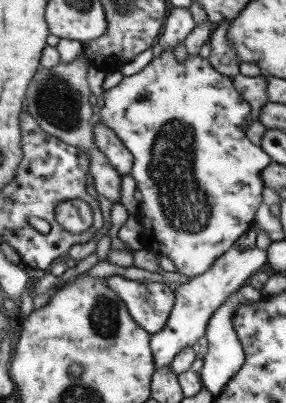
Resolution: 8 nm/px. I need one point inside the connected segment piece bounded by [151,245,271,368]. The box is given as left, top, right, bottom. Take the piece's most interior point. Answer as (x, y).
(199, 299)

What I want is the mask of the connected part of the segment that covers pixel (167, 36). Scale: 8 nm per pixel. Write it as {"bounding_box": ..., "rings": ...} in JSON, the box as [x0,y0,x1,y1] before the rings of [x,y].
{"bounding_box":[160,7,196,50],"rings":[[[174,7],[172,16],[168,17],[168,24],[164,35],[160,39],[163,50],[176,50],[180,44],[188,40],[188,36],[196,30],[194,14],[188,7]]]}

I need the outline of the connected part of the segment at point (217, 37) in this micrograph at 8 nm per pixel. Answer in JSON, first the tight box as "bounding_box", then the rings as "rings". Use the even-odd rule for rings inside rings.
{"bounding_box":[208,20,242,78],"rings":[[[232,20],[220,22],[218,28],[211,34],[208,43],[212,46],[211,64],[215,65],[215,68],[224,75],[236,78],[241,74],[242,62],[239,60],[240,56],[236,46],[232,46],[230,27],[232,27]]]}

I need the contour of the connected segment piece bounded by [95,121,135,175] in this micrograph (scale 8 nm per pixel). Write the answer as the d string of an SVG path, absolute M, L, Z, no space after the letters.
M102 121L95 126L95 136L98 146L108 154L114 168L122 174L133 175L135 156L120 139L120 136L115 131L108 129Z

